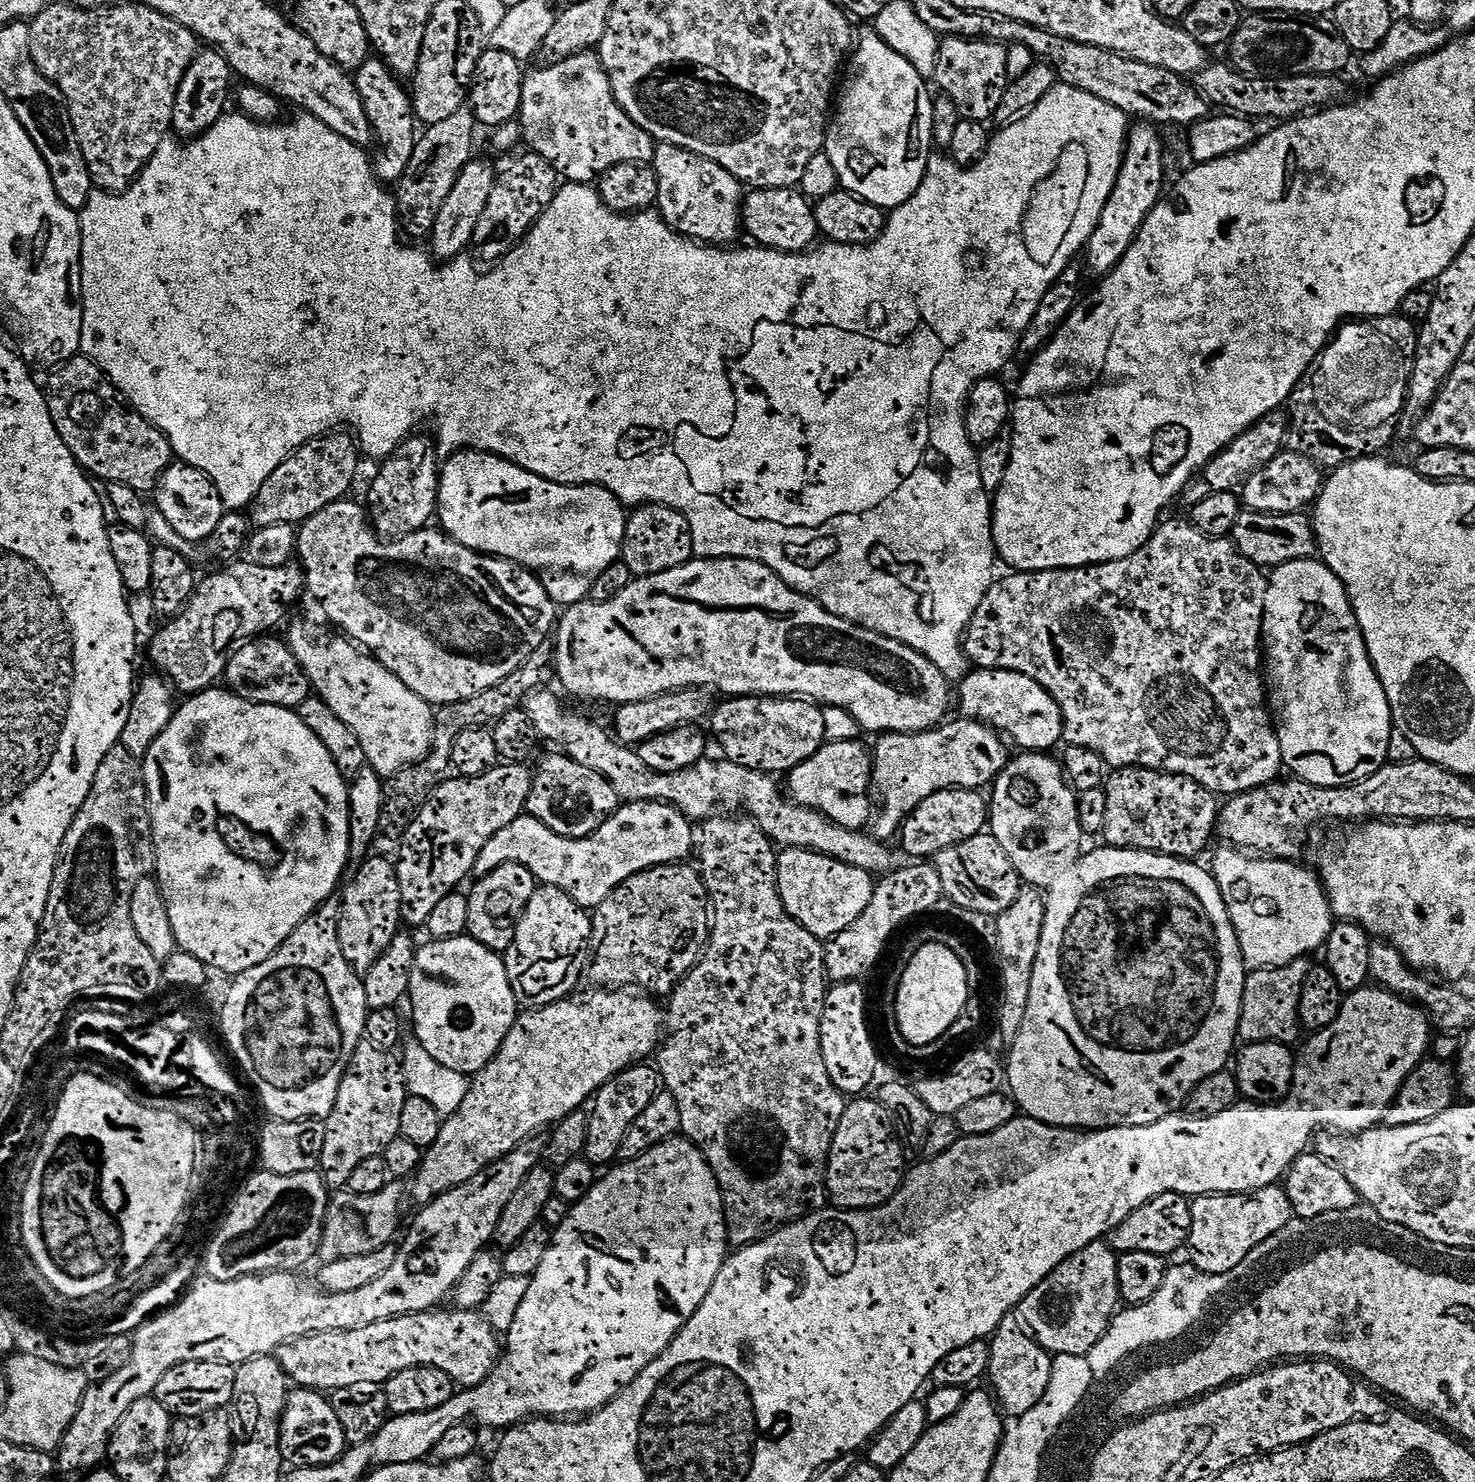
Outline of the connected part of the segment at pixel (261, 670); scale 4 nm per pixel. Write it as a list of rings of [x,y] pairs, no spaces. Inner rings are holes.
[[[265,634],[249,640],[228,657],[227,687],[243,700],[255,704],[296,710],[302,702],[306,702],[308,696],[313,695],[314,689],[291,648],[283,639],[275,640],[274,637],[275,635]]]

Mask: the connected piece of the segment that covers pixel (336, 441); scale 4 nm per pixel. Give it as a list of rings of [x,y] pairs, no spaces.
[[[335,432],[312,440],[278,466],[249,505],[249,523],[255,529],[280,524],[298,526],[334,501],[343,499],[356,478],[360,459],[355,439],[344,434]]]

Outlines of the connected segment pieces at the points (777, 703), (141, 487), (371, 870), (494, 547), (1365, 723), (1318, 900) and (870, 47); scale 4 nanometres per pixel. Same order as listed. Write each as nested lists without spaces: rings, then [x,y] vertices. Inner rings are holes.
[[[737,696],[720,703],[715,705],[710,716],[712,732],[724,751],[721,752],[723,759],[743,768],[769,774],[787,774],[809,760],[826,743],[827,736],[824,735],[828,732],[828,720],[824,717],[825,709],[813,701],[787,696]]]
[[[77,354],[72,359],[59,365],[56,372],[46,383],[46,395],[50,418],[70,454],[79,462],[81,468],[89,477],[97,481],[104,480],[108,484],[121,484],[130,486],[142,494],[155,493],[164,472],[174,463],[174,453],[170,442],[142,414],[138,414],[130,407],[123,396],[113,388],[108,375],[103,372],[93,360],[83,354]]]
[[[372,854],[363,861],[340,904],[340,945],[346,962],[358,974],[372,969],[402,928],[402,890],[396,864]]]
[[[465,450],[445,459],[440,473],[438,524],[462,546],[485,556],[523,564],[539,574],[558,606],[580,603],[589,595],[596,579],[621,559],[628,525],[625,505],[610,490],[593,484],[559,484],[489,452]]]
[[[1319,558],[1271,569],[1264,607],[1266,696],[1274,717],[1284,768],[1295,779],[1323,788],[1345,788],[1370,778],[1389,763],[1394,725],[1386,690],[1368,657],[1368,647],[1344,584]]]
[[[1232,846],[1223,847],[1217,850],[1216,857],[1213,858],[1212,864],[1210,863],[1210,871],[1216,877],[1220,893],[1226,902],[1230,922],[1240,943],[1245,969],[1281,968],[1287,964],[1303,961],[1308,958],[1304,956],[1310,955],[1311,952],[1319,953],[1325,947],[1332,932],[1334,917],[1332,908],[1328,904],[1328,895],[1325,894],[1317,873],[1307,872],[1304,868],[1295,868],[1288,858],[1277,860],[1257,858]],[[1272,891],[1276,892],[1276,901],[1272,901]]]
[[[868,30],[861,36],[859,33],[854,48],[846,64],[846,79],[839,89],[838,103],[830,116],[823,153],[829,156],[837,171],[839,187],[843,191],[853,192],[874,206],[891,210],[905,204],[918,186],[922,186],[928,173],[928,159],[934,154],[934,96],[928,93],[929,81],[914,70],[908,60],[900,59],[875,30]]]

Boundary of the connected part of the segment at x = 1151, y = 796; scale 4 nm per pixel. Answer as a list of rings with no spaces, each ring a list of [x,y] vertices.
[[[1118,768],[1109,775],[1103,787],[1106,794],[1106,826],[1102,840],[1109,848],[1133,848],[1139,852],[1157,852],[1195,861],[1196,855],[1212,840],[1218,828],[1218,800],[1210,790],[1185,776],[1155,772],[1149,768]]]

